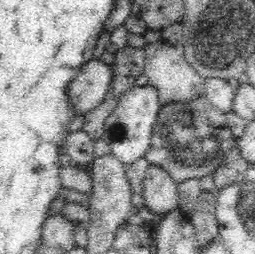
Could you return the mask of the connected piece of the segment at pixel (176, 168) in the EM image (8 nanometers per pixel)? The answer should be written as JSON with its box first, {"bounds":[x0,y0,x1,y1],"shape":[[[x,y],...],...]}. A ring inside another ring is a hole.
{"bounds":[145,96,236,181],"shape":[[[204,96],[187,102],[162,105],[152,128],[151,144],[145,158],[149,164],[163,167],[175,181],[206,177],[215,172],[224,154],[236,148],[225,113],[217,110]]]}

